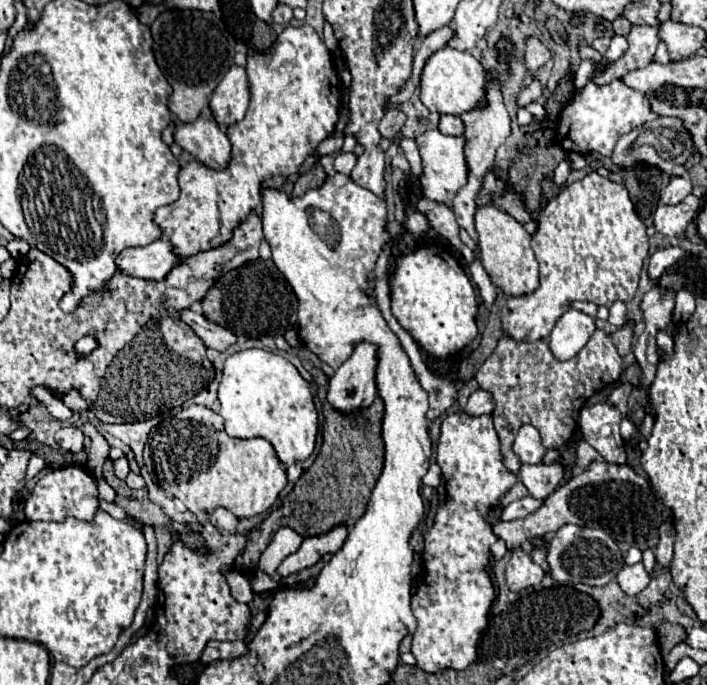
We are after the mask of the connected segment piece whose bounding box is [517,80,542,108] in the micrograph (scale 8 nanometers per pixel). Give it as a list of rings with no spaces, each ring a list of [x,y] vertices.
[[[533,80],[532,83],[524,88],[518,98],[519,107],[523,108],[532,101],[537,100],[542,95],[542,86],[538,80]]]

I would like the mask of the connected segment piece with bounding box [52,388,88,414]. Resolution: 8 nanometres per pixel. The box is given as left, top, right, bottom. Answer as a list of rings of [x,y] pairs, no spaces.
[[[72,388],[70,392],[64,392],[64,394],[60,394],[60,392],[52,392],[52,394],[54,394],[54,398],[62,400],[62,402],[64,402],[72,412],[76,412],[76,414],[82,414],[82,412],[88,410],[86,400],[82,398],[82,394],[80,394],[76,388]]]

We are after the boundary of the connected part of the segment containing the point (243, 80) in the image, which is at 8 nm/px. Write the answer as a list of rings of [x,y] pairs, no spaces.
[[[232,66],[212,94],[210,110],[218,126],[230,126],[244,118],[250,104],[250,84],[244,66]]]

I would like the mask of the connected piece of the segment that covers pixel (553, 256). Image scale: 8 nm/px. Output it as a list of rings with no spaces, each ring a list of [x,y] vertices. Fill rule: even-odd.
[[[598,172],[586,174],[582,180],[568,184],[558,198],[554,196],[538,216],[538,230],[532,236],[532,250],[540,264],[540,286],[532,294],[510,296],[502,308],[502,328],[514,340],[536,342],[546,338],[558,318],[570,308],[574,300],[588,300],[596,306],[610,308],[616,300],[630,302],[638,290],[640,272],[648,258],[646,226],[634,212],[624,184],[602,178]]]

